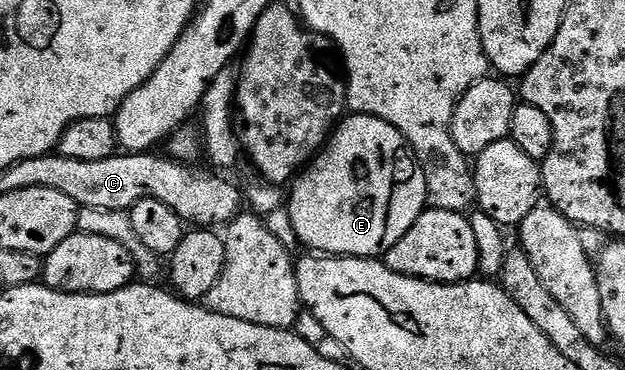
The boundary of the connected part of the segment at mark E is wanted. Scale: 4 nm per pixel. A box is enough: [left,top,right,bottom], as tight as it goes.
[287,113,429,258]

